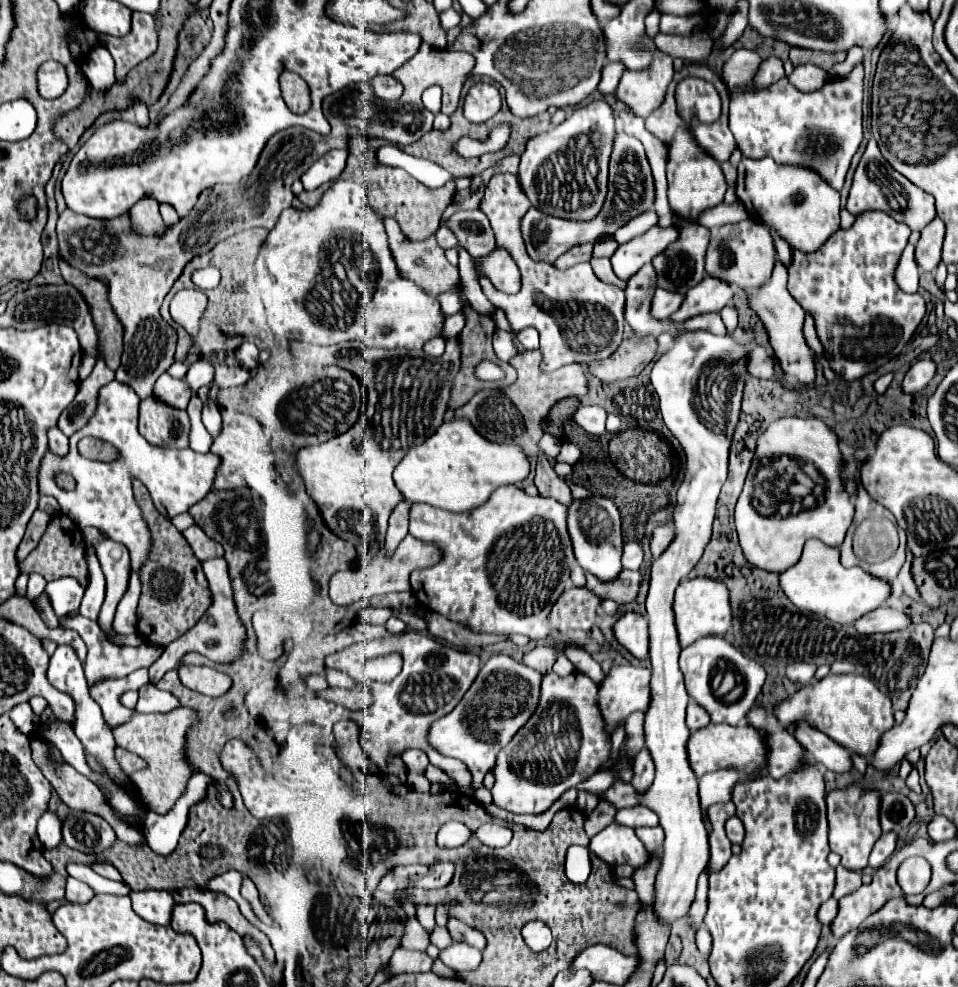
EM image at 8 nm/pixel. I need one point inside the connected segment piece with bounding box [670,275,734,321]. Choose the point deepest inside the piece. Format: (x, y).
(710, 295)

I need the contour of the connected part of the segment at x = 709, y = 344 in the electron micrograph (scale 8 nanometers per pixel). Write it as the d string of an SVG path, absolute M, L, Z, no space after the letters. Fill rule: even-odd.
M736 327L734 333L726 333L722 336L692 333L684 337L692 337L692 341L696 341L696 345L700 347L676 339L674 347L668 353L664 353L652 369L652 385L660 397L660 411L664 423L668 425L668 429L674 433L674 437L680 441L684 449L686 471L684 471L684 481L678 487L678 503L674 509L676 539L664 551L664 555L652 563L650 591L646 597L648 623L650 623L652 703L646 713L646 721L642 711L634 711L626 717L626 735L630 735L628 759L636 757L636 753L644 745L644 735L646 735L646 747L650 749L652 759L656 763L656 777L648 793L642 795L636 793L631 784L624 783L620 779L616 779L614 787L610 787L606 793L600 795L600 799L606 799L616 807L648 805L660 817L660 825L666 833L666 839L660 859L662 863L654 885L654 913L660 921L668 925L688 913L694 901L698 877L710 859L708 835L702 823L702 811L696 793L698 779L692 773L692 767L688 765L688 751L686 751L686 743L690 737L690 729L686 725L688 693L684 689L684 677L678 667L678 655L682 647L676 637L672 597L676 585L680 585L680 581L696 567L712 537L712 521L716 515L718 493L728 475L728 453L730 453L732 433L740 421L740 403L742 403L740 385L748 377L748 353L752 345L756 345L756 333L752 327Z

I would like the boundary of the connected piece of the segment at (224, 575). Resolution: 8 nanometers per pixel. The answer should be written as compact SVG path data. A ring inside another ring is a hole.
M208 559L208 561L202 563L202 567L204 567L206 579L210 583L214 603L192 629L188 629L184 635L180 635L176 641L172 641L166 647L164 655L150 667L150 679L160 679L166 671L176 669L178 667L178 651L196 651L196 653L208 657L214 663L234 663L234 661L238 661L242 657L242 653L246 649L244 647L244 643L246 643L246 629L244 629L244 623L240 621L240 617L236 613L226 559Z

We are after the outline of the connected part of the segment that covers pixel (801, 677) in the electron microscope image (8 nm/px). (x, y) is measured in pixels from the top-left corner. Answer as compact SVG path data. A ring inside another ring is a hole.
M792 663L786 667L786 677L790 681L802 683L802 685L810 683L814 673L816 673L816 665L812 665L812 663Z

